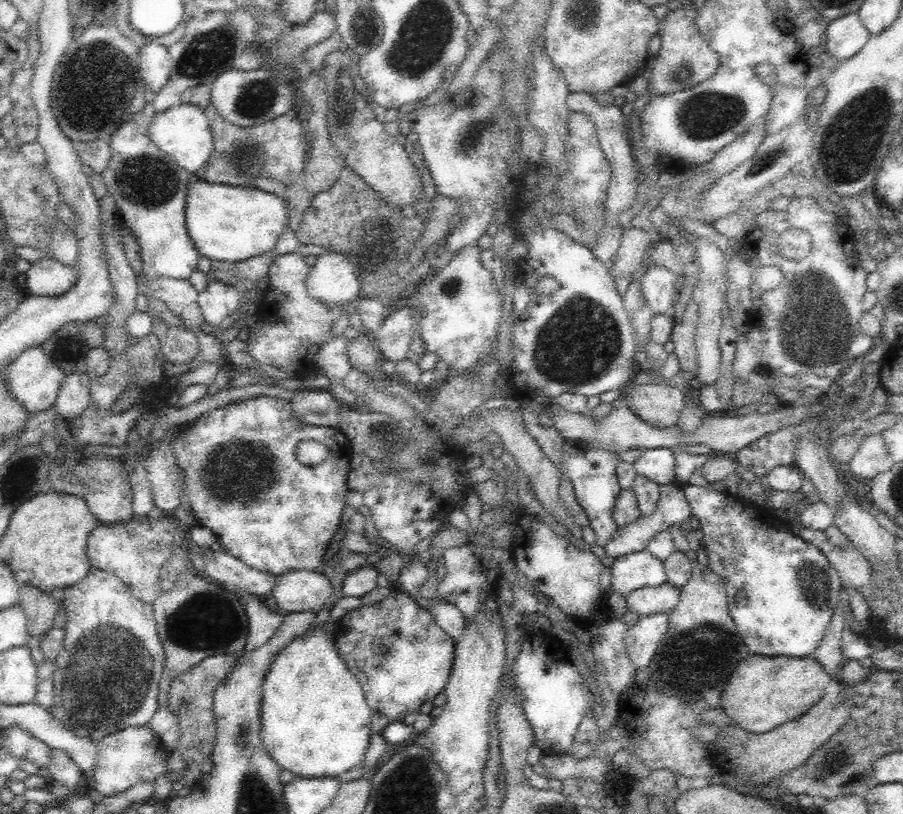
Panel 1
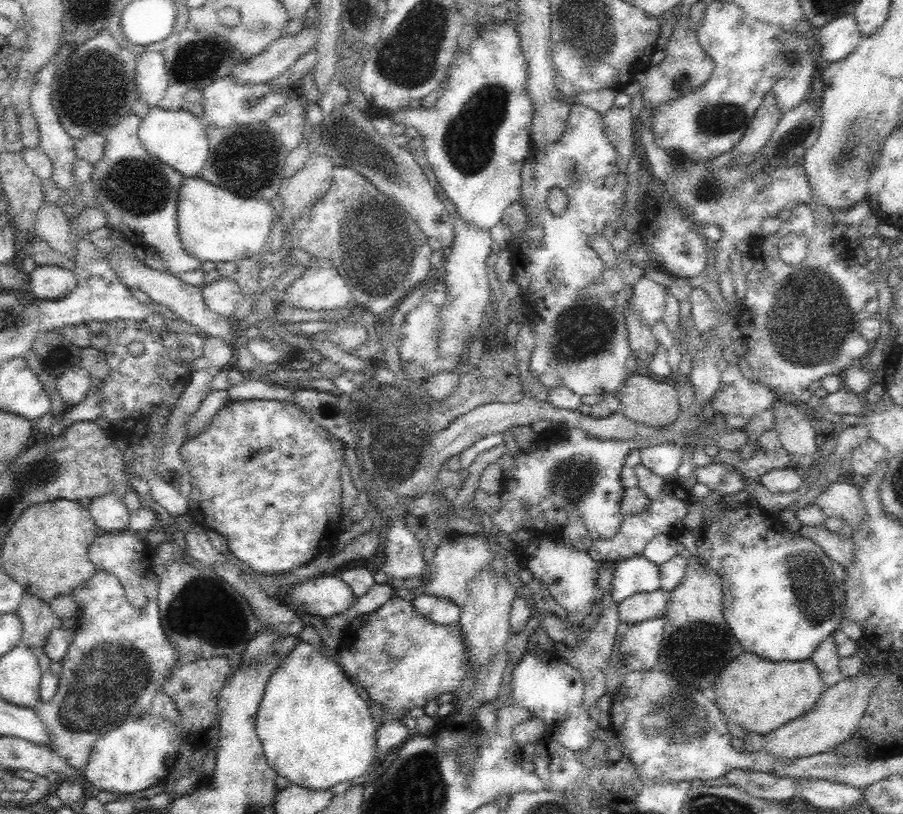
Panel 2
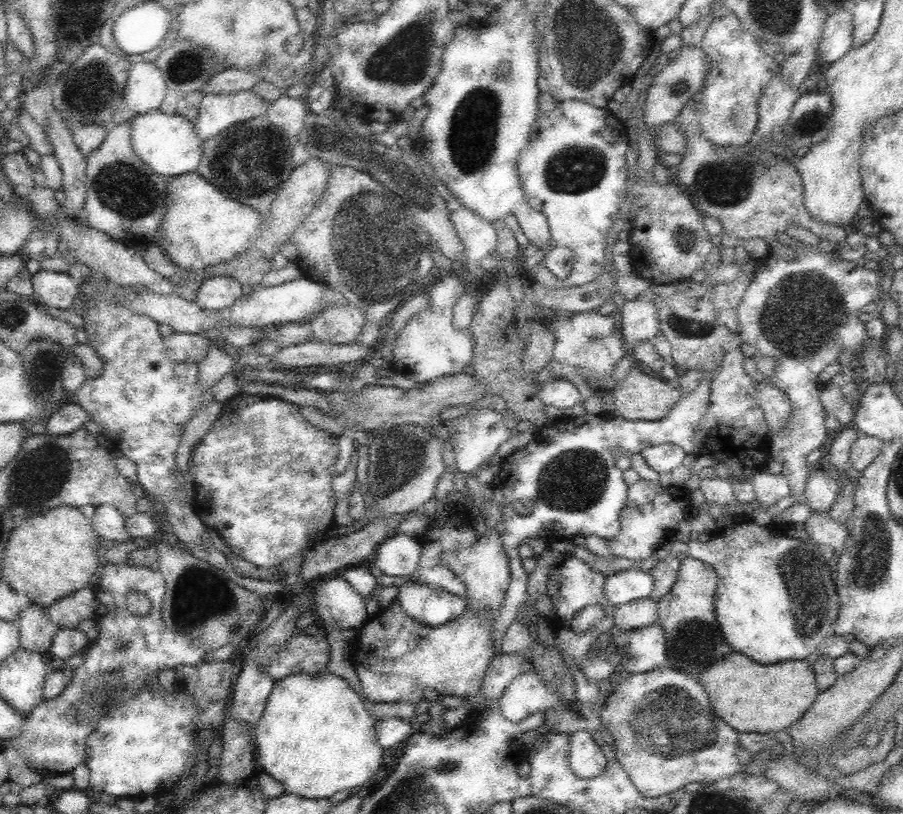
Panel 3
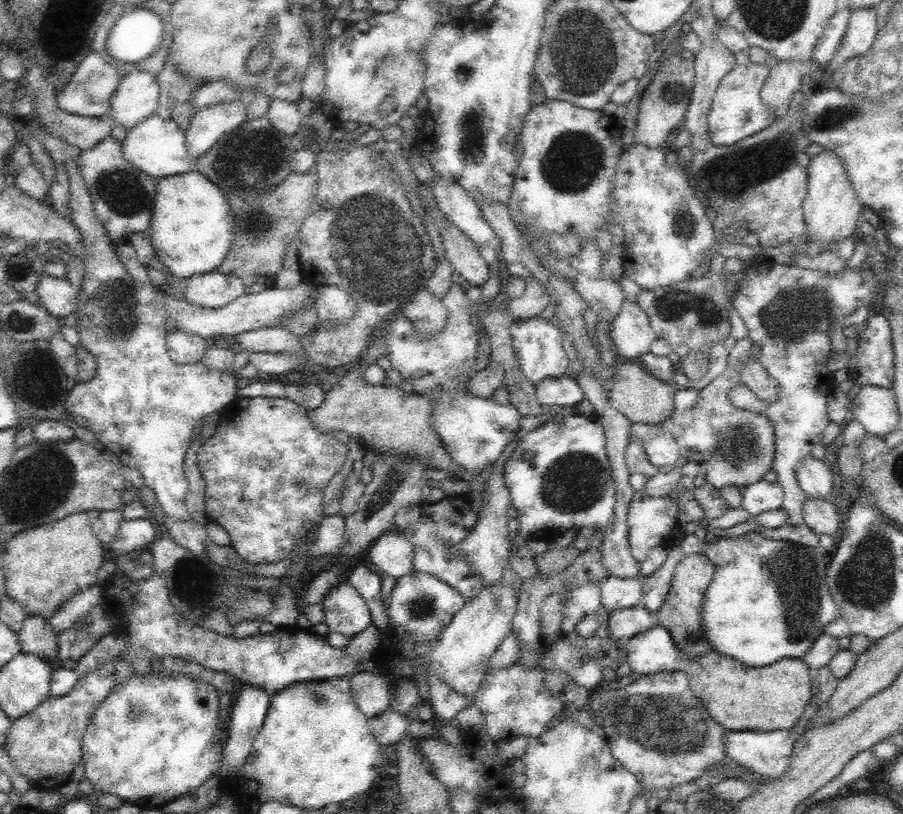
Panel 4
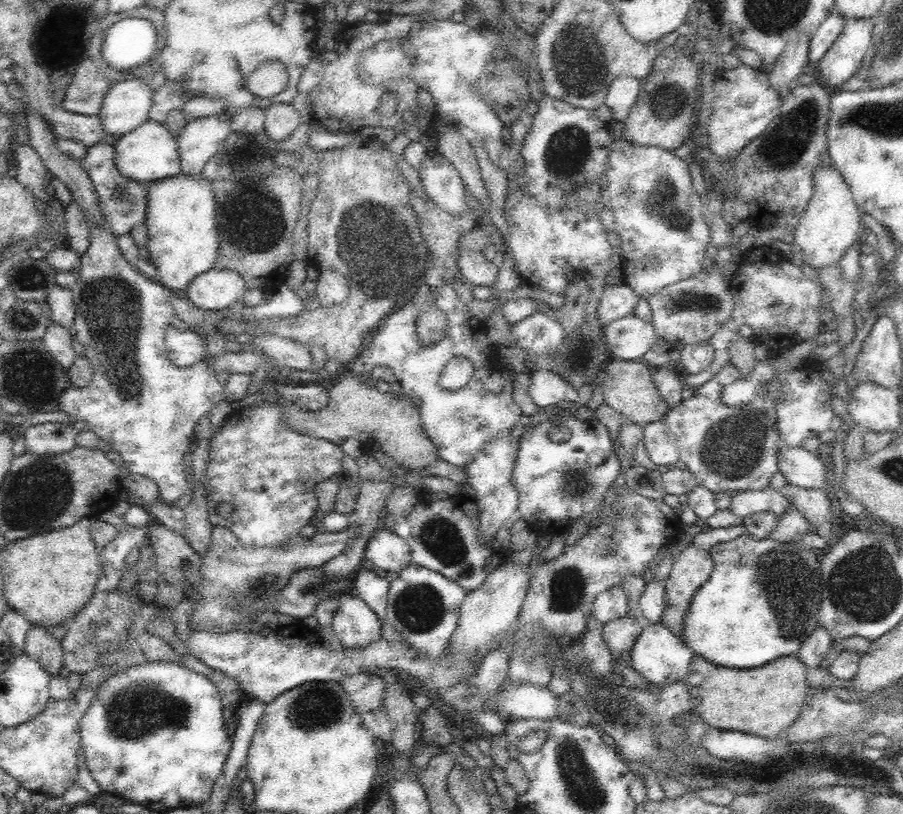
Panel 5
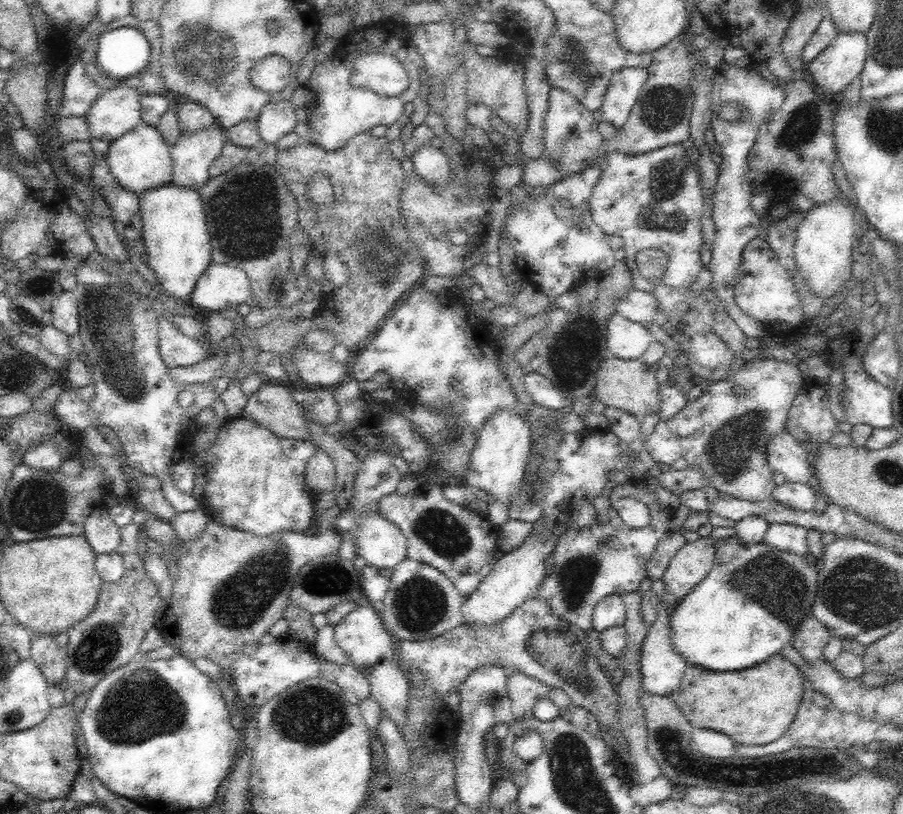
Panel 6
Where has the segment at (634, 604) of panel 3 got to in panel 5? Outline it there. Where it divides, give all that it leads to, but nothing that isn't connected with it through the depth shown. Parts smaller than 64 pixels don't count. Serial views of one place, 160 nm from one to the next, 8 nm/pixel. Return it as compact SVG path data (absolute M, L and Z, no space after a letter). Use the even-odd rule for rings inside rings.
M626 614L603 625L604 640L614 658L618 657L622 650L630 651L646 624L645 620L636 620L633 616Z

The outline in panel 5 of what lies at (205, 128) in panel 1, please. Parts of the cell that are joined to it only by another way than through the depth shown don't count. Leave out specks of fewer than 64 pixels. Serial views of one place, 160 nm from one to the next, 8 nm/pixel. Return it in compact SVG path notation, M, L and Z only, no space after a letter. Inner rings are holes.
M148 119L132 132L124 134L115 145L115 151L116 168L124 176L129 176L138 182L149 184L181 173L177 138L170 134L164 123Z

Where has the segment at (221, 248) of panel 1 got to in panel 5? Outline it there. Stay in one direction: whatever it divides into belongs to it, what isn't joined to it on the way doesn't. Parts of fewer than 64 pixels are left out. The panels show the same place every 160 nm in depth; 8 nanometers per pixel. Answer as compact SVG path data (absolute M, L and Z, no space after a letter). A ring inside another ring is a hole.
M182 173L176 178L151 182L145 189L148 195L145 225L149 238L146 246L150 250L150 262L158 270L156 280L171 291L184 290L196 276L215 266L219 234L214 192L202 174L192 178Z

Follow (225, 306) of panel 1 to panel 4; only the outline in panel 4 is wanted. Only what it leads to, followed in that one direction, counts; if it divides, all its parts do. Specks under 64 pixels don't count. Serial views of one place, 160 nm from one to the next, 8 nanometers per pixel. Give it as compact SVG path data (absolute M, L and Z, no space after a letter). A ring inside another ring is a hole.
M217 270L184 279L181 286L178 281L178 285L180 291L182 291L181 296L183 298L188 302L194 303L196 306L206 309L223 308L228 305L228 302L232 302L234 298L242 296L247 291L240 278L235 275L218 272Z

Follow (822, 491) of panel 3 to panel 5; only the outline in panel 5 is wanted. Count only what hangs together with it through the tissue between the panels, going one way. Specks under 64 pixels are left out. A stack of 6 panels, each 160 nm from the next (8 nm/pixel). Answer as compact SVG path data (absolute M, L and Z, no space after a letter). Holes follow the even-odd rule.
M802 445L779 449L778 469L794 486L820 490L831 485L831 475L818 453L809 452Z

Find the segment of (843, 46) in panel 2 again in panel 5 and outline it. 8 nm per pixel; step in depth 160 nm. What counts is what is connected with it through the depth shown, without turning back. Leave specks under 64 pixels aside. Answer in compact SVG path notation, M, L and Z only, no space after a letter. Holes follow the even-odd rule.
M837 11L831 12L822 24L811 34L809 42L809 63L818 64L824 53L832 46L833 42L842 34L846 18Z

